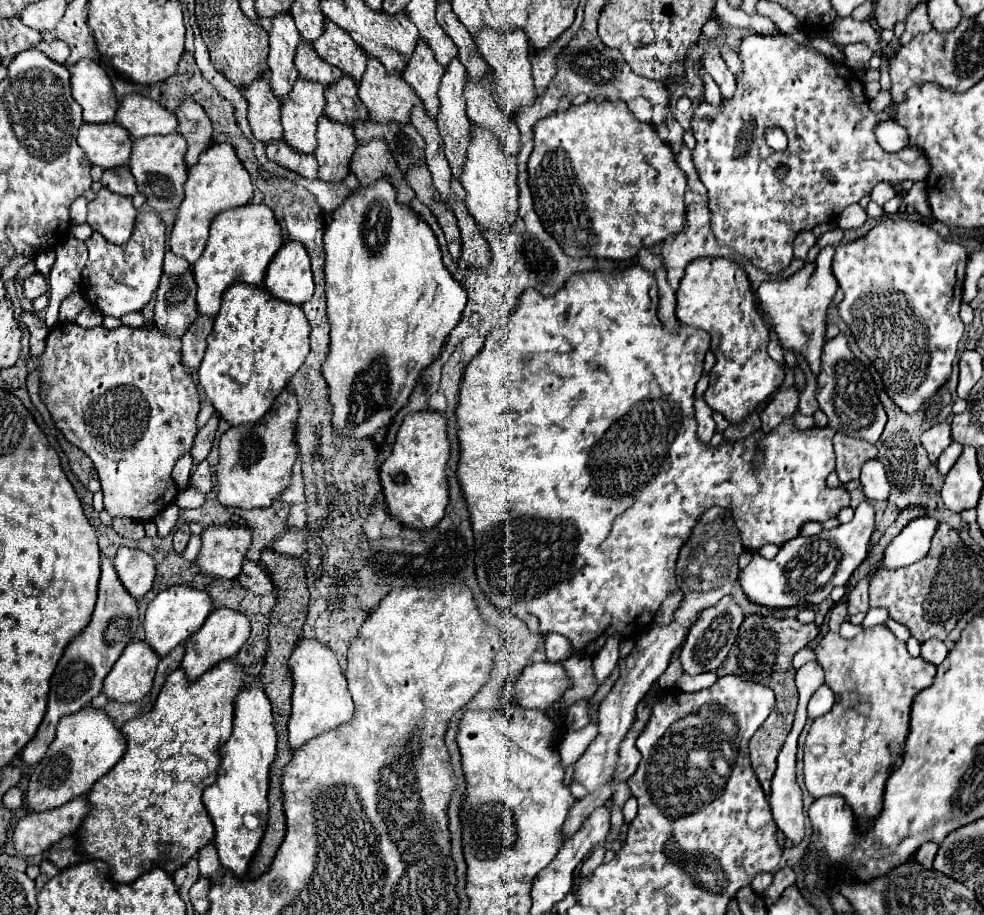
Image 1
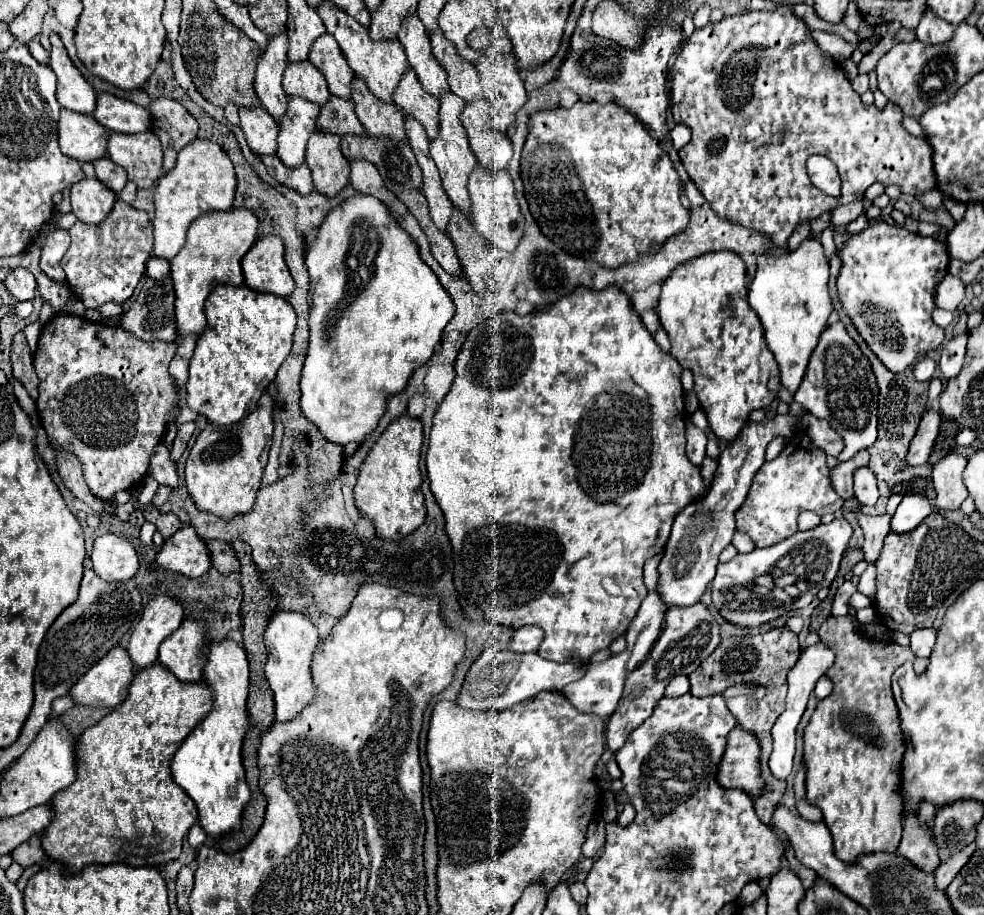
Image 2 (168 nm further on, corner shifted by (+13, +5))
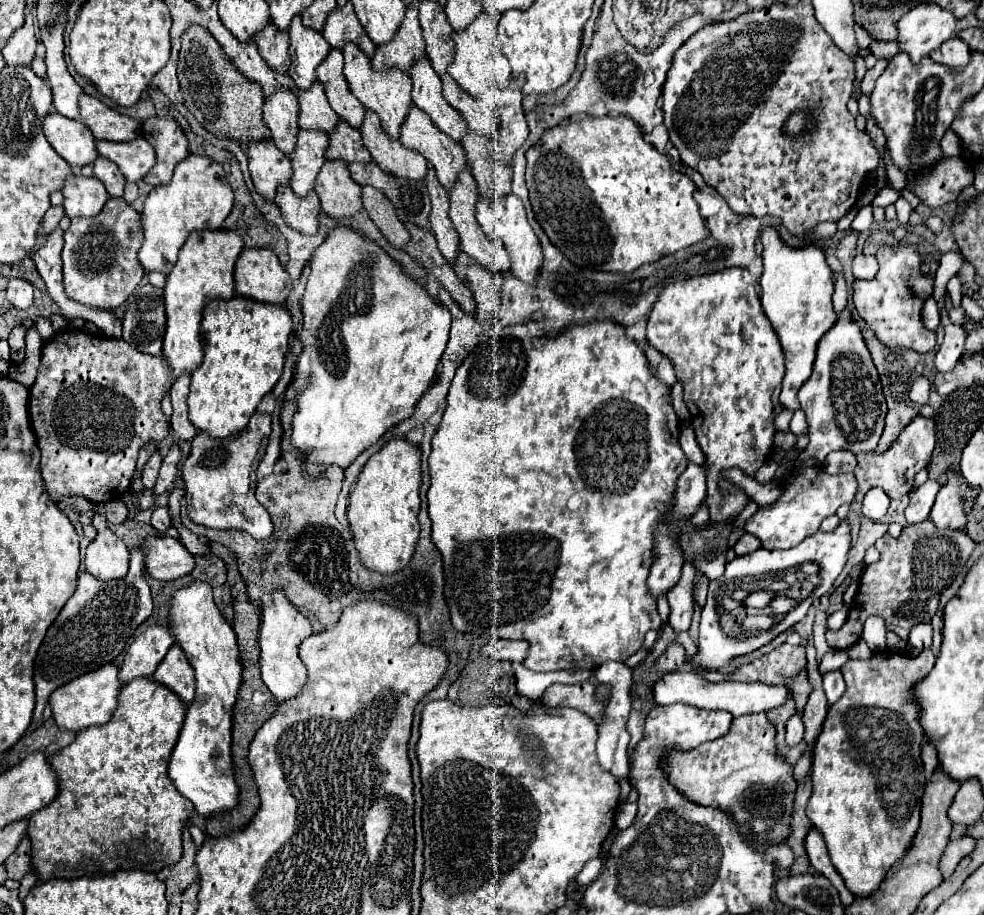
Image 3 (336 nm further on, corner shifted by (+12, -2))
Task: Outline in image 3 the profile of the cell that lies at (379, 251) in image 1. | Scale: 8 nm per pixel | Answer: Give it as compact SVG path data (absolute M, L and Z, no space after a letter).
M350 226L330 230L308 266L310 276L302 298L304 324L298 334L302 356L292 382L298 390L292 446L306 458L306 472L316 476L330 464L348 468L388 428L414 412L416 402L434 380L448 342L452 316L372 238Z

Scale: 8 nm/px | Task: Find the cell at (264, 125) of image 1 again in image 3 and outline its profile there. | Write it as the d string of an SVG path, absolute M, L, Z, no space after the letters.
M266 138L266 140L252 140L246 144L246 156L250 160L250 176L256 186L256 190L268 198L274 200L276 188L282 184L288 184L288 178L292 176L290 168L290 158L282 154L276 144Z

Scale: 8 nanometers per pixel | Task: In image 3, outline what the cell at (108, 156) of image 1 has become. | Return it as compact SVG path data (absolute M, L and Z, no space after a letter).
M52 112L48 122L42 124L42 128L44 128L44 134L46 134L48 142L52 144L52 148L72 168L78 170L86 164L92 164L98 158L96 138L86 124Z

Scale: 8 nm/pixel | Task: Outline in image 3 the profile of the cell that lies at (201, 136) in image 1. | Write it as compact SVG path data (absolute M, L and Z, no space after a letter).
M154 116L142 124L142 136L156 150L156 166L144 178L152 186L170 182L174 166L188 156L188 138L172 116Z

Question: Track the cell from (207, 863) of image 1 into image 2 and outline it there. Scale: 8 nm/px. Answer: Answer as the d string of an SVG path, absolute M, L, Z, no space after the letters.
M195 823L191 829L189 829L189 835L187 835L187 839L189 839L189 845L191 847L201 847L203 843L205 843L205 831L203 831L203 827L199 825L199 823Z

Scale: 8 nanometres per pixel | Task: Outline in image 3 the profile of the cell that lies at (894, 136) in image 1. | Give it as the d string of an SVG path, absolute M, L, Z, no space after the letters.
M950 129L944 134L944 138L942 138L942 142L940 142L940 148L942 148L942 154L946 154L946 156L952 156L952 154L960 156L962 153L960 138L958 138L958 135Z

